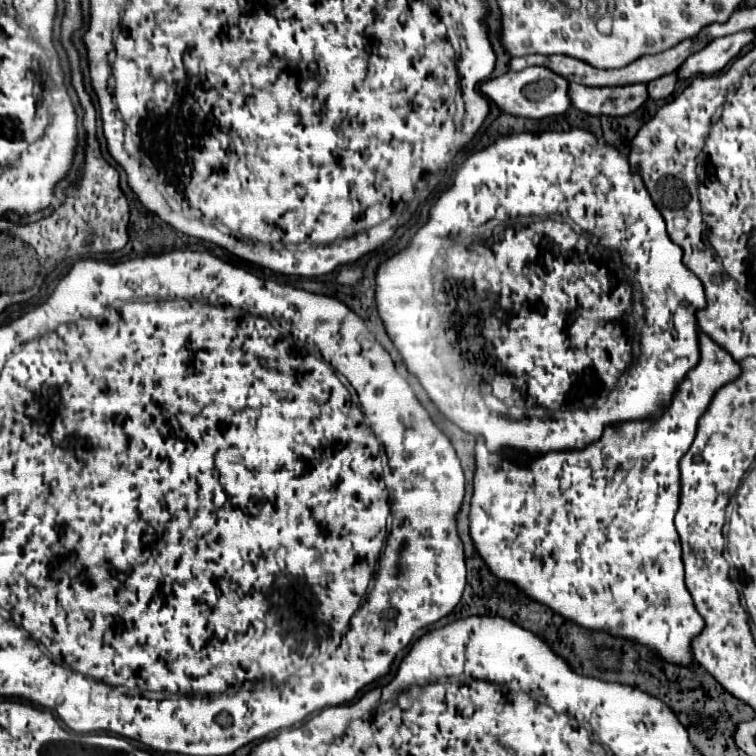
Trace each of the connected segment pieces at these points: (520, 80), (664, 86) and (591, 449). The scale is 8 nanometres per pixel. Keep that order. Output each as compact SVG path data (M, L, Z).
M527 67L525 71L509 71L501 77L493 77L481 85L481 93L495 101L503 113L511 113L517 117L529 119L545 119L553 115L561 115L571 109L569 97L569 81L551 71L549 67Z
M673 71L671 75L663 75L659 79L653 79L647 89L649 89L649 97L653 99L665 99L669 97L677 87L677 71Z
M699 331L699 349L701 359L697 367L679 381L669 407L659 417L605 427L601 439L589 443L585 449L549 451L537 459L527 451L519 451L519 459L523 461L517 461L515 449L491 453L481 437L477 437L473 497L469 503L473 547L497 579L517 585L533 601L551 607L557 615L579 627L637 641L661 661L685 669L693 667L691 643L703 631L703 617L697 613L683 581L679 535L673 525L681 493L679 463L691 447L699 419L713 395L719 387L741 375L741 365L703 331Z

